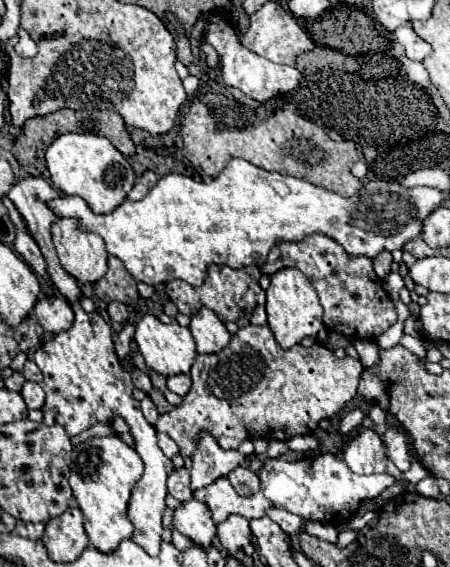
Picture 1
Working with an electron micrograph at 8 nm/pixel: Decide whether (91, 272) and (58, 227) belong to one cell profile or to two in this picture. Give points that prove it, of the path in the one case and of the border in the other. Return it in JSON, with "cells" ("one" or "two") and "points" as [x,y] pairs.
{"cells":"one","points":[[62,224]]}

